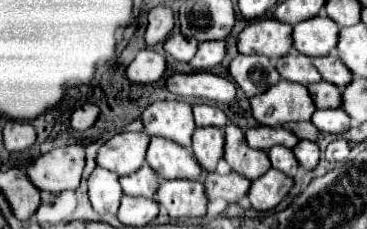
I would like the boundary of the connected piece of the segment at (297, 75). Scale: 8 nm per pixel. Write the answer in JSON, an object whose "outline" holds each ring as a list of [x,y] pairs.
{"outline":[[[289,53],[277,61],[277,71],[281,71],[283,79],[295,81],[295,83],[317,83],[321,81],[321,73],[313,65],[313,59],[299,53]]]}

